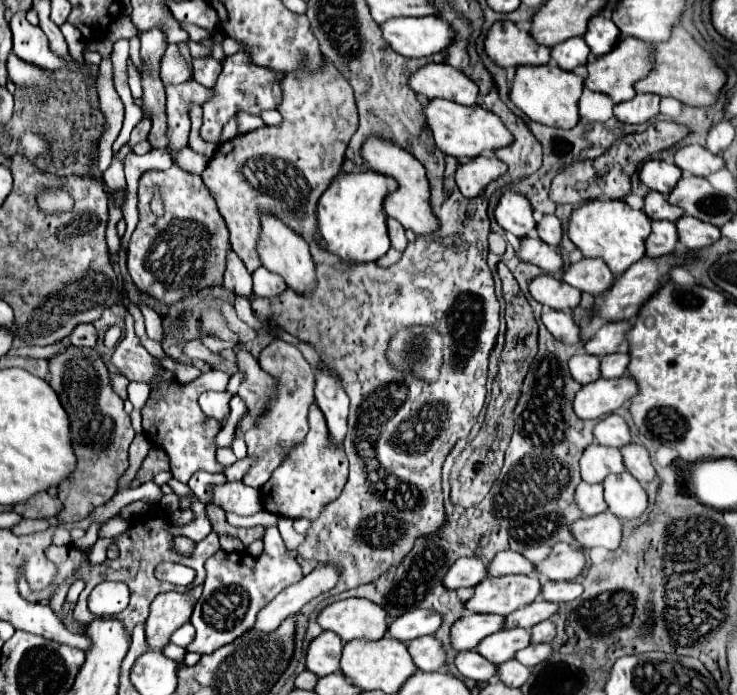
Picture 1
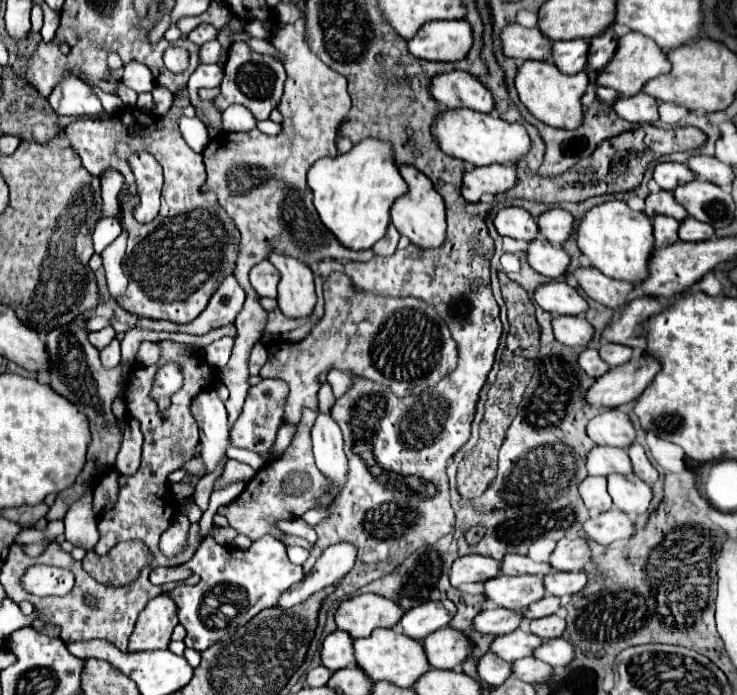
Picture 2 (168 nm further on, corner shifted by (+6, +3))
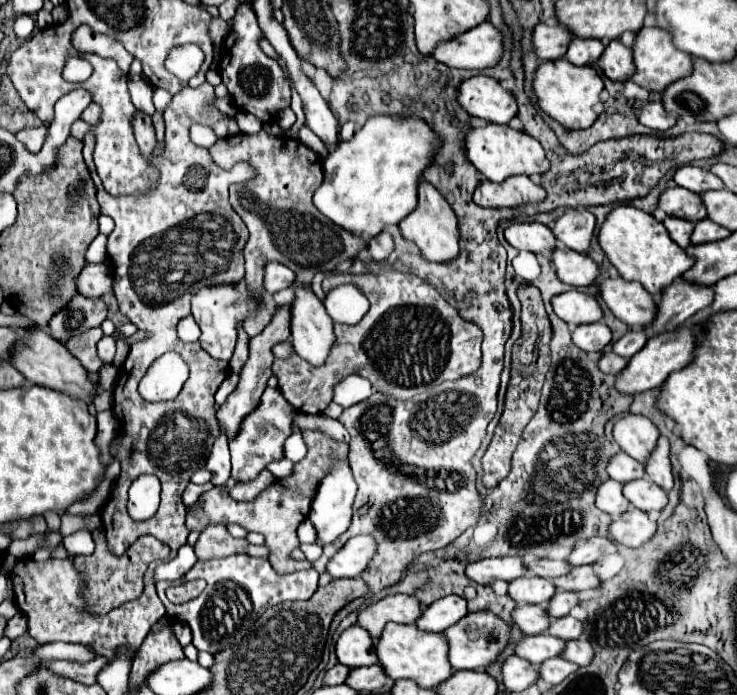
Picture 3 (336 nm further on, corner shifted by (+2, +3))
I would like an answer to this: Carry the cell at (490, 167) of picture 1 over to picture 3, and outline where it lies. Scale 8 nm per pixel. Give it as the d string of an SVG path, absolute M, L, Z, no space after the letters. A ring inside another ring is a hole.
M510 176L504 182L482 180L474 192L474 202L482 208L504 208L520 206L526 202L540 202L546 198L542 186L532 182L528 176Z

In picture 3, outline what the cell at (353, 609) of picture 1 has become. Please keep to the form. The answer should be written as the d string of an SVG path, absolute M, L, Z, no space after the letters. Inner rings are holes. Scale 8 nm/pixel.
M394 594L386 596L368 608L358 612L358 626L370 632L372 638L378 638L382 634L382 628L386 622L398 622L398 624L414 624L420 616L420 602L414 596L408 594Z

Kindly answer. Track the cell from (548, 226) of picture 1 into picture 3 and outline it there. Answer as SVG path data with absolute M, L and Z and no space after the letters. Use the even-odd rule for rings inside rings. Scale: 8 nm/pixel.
M568 208L556 222L554 222L554 236L568 248L576 252L586 252L590 246L590 238L596 226L594 214L584 208Z

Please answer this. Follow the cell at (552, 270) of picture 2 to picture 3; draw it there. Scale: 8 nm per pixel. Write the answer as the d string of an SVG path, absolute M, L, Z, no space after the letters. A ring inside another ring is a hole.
M556 246L552 250L552 264L556 268L556 274L562 282L570 286L586 288L590 286L598 276L598 266L590 260L590 256L582 252L574 252L566 246Z

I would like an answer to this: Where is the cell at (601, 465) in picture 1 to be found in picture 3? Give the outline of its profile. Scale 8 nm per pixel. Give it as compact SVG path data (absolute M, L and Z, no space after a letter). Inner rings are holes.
M618 452L614 454L610 460L608 460L608 466L606 466L606 472L610 478L626 484L630 480L636 480L636 478L642 478L644 476L644 464L636 462L634 458L630 458L626 452Z

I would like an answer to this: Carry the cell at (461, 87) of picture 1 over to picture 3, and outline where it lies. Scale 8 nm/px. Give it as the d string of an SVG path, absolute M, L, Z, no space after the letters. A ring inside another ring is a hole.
M484 74L464 80L458 88L456 100L470 116L494 124L508 124L508 120L516 116L514 96L500 88L494 78Z

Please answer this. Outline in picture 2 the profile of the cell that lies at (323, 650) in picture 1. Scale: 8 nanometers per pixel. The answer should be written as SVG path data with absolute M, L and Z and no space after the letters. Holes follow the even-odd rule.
M334 630L326 636L322 646L322 664L332 672L342 670L346 666L354 666L354 650L352 650L352 636L344 630Z

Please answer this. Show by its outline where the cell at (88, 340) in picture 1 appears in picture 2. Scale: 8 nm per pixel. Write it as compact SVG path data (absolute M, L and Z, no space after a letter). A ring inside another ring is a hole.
M108 326L108 328L104 328L104 330L90 332L90 342L92 342L92 346L94 346L94 348L102 350L102 348L106 348L106 346L112 342L114 334L116 334L116 332L114 332L114 328L112 328L112 326Z

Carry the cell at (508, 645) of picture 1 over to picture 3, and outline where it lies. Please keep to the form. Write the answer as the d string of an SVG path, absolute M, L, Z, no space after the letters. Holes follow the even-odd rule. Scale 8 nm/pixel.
M536 634L536 636L524 636L516 644L514 652L516 652L516 656L538 666L538 664L542 664L542 660L558 656L562 652L564 644L566 644L564 640L558 640L550 634Z

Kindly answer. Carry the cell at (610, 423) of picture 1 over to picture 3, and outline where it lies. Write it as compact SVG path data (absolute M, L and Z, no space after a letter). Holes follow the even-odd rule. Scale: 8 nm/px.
M638 414L622 416L614 424L612 434L616 444L638 462L644 462L648 458L658 440L658 428L646 416Z

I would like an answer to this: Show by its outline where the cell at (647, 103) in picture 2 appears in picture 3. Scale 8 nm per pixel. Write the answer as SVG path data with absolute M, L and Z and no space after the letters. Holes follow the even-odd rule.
M652 100L652 102L642 104L642 106L638 108L638 120L640 120L644 126L648 126L648 128L652 128L652 130L660 130L660 132L664 132L664 130L668 130L668 128L672 128L672 126L676 124L674 116L670 116L670 114L664 110L664 106L662 106L660 100Z

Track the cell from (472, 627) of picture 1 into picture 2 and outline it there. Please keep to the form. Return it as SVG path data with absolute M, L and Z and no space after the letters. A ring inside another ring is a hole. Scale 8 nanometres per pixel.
M488 608L474 618L474 630L484 634L508 634L524 622L522 612L506 612L506 608Z

